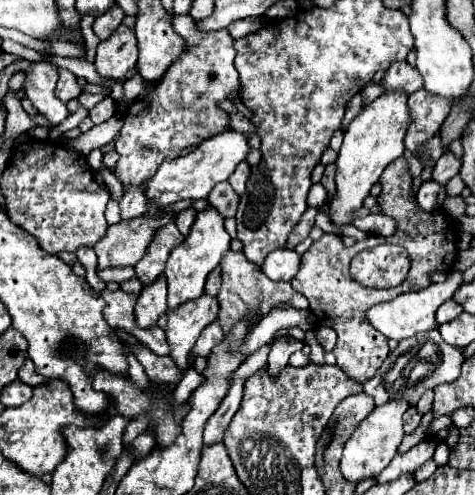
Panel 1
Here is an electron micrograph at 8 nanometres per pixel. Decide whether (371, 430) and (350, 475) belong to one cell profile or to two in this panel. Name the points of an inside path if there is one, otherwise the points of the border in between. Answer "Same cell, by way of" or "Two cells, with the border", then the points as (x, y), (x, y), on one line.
Same cell, by way of (356, 452)

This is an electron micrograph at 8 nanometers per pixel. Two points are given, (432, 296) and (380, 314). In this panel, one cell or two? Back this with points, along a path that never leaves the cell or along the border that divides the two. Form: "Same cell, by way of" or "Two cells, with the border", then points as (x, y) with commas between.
Same cell, by way of (408, 318)

